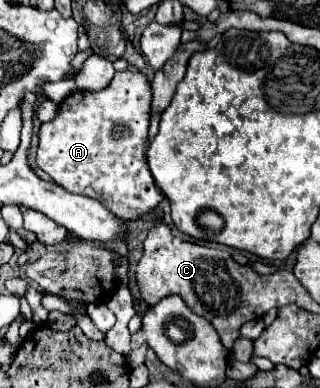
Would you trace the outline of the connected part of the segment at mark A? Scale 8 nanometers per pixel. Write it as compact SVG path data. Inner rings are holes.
M132 70L116 72L112 82L100 92L76 90L60 104L58 116L52 122L42 124L40 128L40 144L36 156L38 168L42 168L56 184L74 194L96 198L98 202L108 202L106 204L108 210L116 212L116 216L122 220L136 220L138 216L148 214L164 196L156 188L144 158L148 124L150 124L148 120L150 100L152 92L146 76L142 72Z

